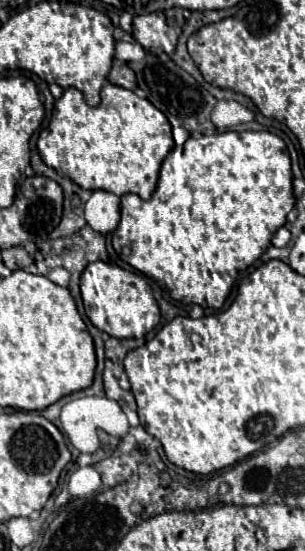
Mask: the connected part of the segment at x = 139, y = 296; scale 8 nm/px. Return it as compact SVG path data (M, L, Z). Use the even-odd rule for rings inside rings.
M93 262L81 276L81 296L85 314L103 332L113 338L145 338L159 324L159 306L145 278L107 262Z

